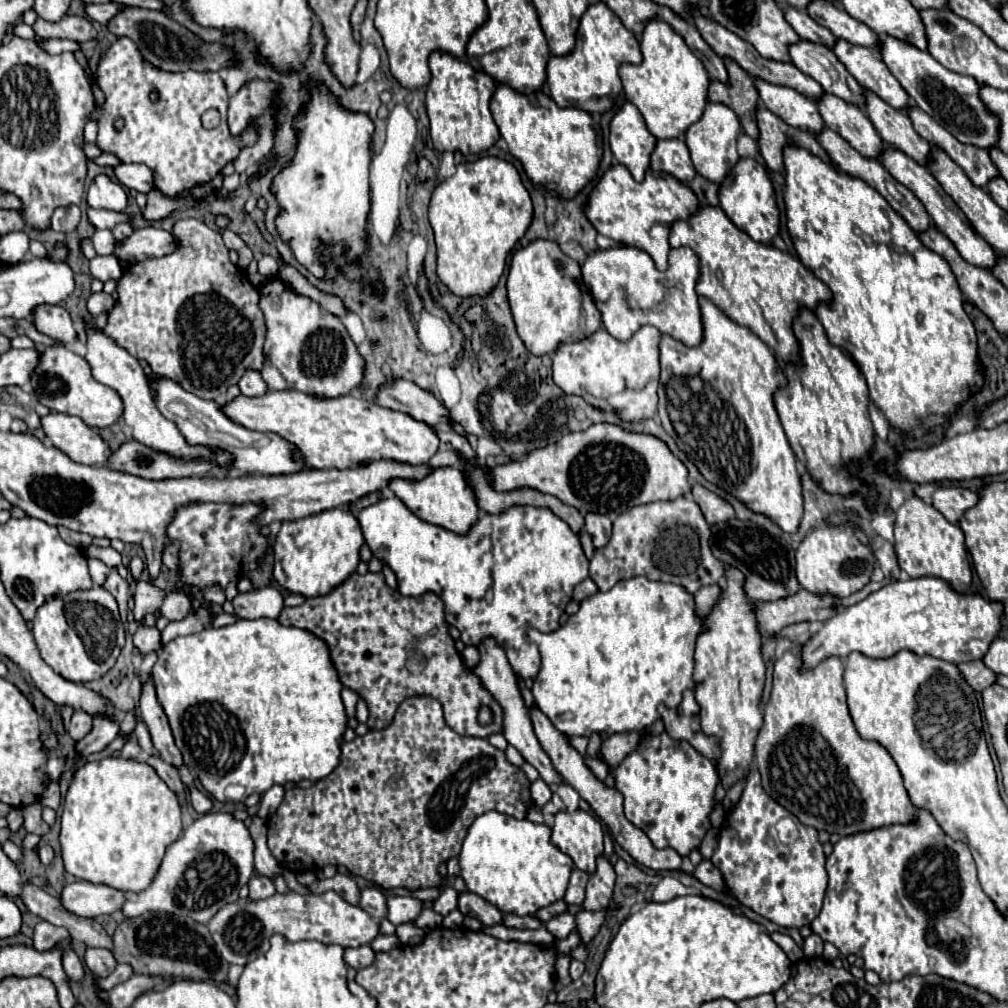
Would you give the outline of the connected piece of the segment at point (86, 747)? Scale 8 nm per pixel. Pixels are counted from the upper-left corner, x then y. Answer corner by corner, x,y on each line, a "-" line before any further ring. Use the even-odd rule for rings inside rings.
95,716
93,730
75,744
75,756
87,758
93,752
101,752
109,742
113,742
119,734
117,720
109,720
105,716

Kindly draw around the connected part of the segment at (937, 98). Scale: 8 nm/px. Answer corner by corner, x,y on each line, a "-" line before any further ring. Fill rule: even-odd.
889,34
879,38
879,54
889,72
909,94
909,98
941,126
945,126
959,142
973,144
985,150
997,146
997,122
993,122
993,118
985,114
985,106
981,106
981,100
977,98
979,84
973,76
963,76
947,70
927,50
919,50
917,46

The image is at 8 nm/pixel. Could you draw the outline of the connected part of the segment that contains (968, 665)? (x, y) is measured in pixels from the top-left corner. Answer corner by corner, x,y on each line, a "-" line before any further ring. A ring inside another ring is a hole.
983,660
963,662
959,666
959,670
965,676
965,680
969,682
969,686
973,686
973,690
977,690
977,692
983,692
985,688
989,688
991,684
997,682
997,674
993,670
989,670

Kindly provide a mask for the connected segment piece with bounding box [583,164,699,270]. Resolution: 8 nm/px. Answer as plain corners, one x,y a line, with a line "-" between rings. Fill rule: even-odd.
615,164
603,172
599,182
593,186
587,204
583,208
587,220
595,230
615,242
645,250
657,270
665,270
669,254
669,226
677,218
689,218
699,208
697,196
689,186
675,180
669,174
657,174
647,170
643,182
635,182
623,164

